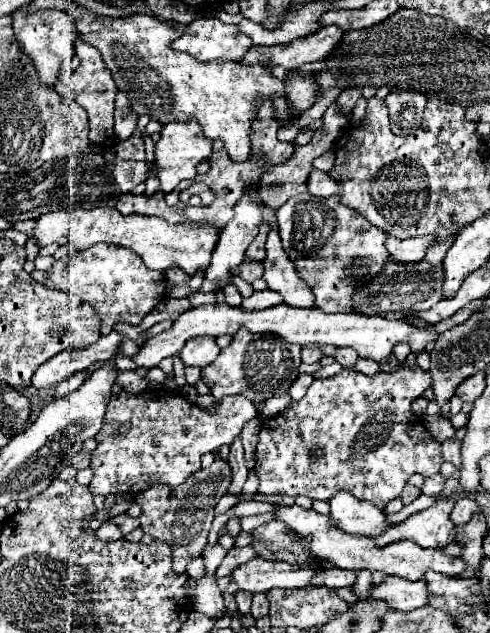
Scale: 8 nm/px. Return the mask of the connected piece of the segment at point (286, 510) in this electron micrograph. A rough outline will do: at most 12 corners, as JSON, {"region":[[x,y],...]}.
{"region":[[281,506],[275,520],[311,552],[345,570],[417,580],[425,570],[463,572],[463,560],[413,540],[377,546],[339,532],[331,516]]}

